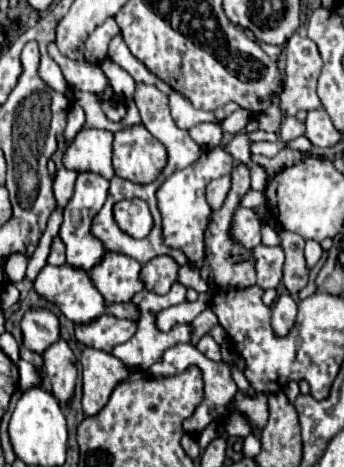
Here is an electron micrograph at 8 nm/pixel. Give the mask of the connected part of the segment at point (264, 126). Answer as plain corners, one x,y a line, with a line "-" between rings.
271,94
271,106
267,110
255,114
255,120
259,122
259,130
265,130
265,132
277,132
281,126
281,118
283,114
279,110
277,94

